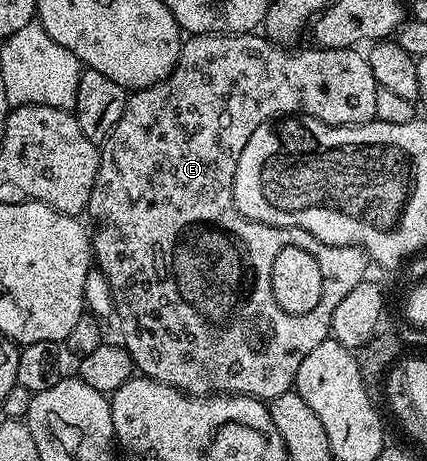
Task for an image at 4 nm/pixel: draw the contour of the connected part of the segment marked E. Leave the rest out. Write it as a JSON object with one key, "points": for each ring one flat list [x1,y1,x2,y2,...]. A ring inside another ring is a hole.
{"points":[[255,32,250,33,198,33,189,36,187,40,180,46,180,54,176,60,174,71,166,79,162,79,158,83,154,83,154,87,146,87,145,89,135,90,129,96,126,103,126,111,122,111,122,119,118,119,118,123,114,123,114,131,110,131,110,135,99,146,100,162,98,163,98,175,94,179,94,187,92,194,88,200,87,216,90,218,94,228,91,230,90,236,92,239,92,247,98,247,98,237,102,233,102,221,100,221,100,213,118,213,116,205,130,205,130,217,132,217,132,233,138,235,142,231,142,241,140,241,140,249,148,247,148,257,146,257,146,275,144,279,148,281,148,289,150,291,118,291,118,303,112,303,115,320,120,320,120,333,122,344,128,350,132,357,132,364,143,376,154,379,158,383,166,383,175,389,181,389,183,393,190,393,193,397,207,397,209,395,239,395,241,397,256,397,262,402,270,402,278,395,289,392,296,384,296,376,298,375,298,367,302,367,302,359,306,359,306,355,310,355,310,351,314,351,314,347,318,347,318,343,329,340,332,332,332,320,334,319,334,307,338,307,338,303,342,303,342,299,346,299,346,295,350,295,350,291,354,291,354,287,358,287,358,283,362,283,368,276,368,268,370,262,367,253,358,248,356,245,327,245,318,239,314,239,314,235,305,229,279,229,273,225,266,223,258,223,246,219,238,211,238,207,232,198,232,188,234,187,234,171,238,167,238,159,242,155,242,147,246,147,246,143,250,139,250,135,254,135,254,131,258,131,258,127,262,123,271,121,277,117,287,117,289,115,303,115,313,117,327,125,364,125,367,121,376,120,376,108,374,107,375,100,378,99,378,86,374,79,374,71,370,71,370,63,367,56,359,48,353,47,350,49,321,49,319,47,311,47,312,49,298,49,294,53,289,48,283,45,278,45,274,41,268,40,267,36,257,35],[150,253,166,253,166,273,164,273,164,259,152,259]]}

